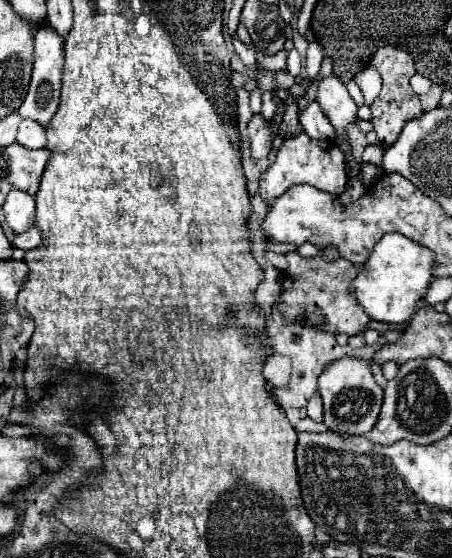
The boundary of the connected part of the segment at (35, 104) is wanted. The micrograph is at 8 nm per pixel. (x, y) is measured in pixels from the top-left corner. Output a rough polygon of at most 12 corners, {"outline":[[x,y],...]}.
{"outline":[[34,37],[34,69],[20,117],[50,123],[58,109],[64,41]]}

